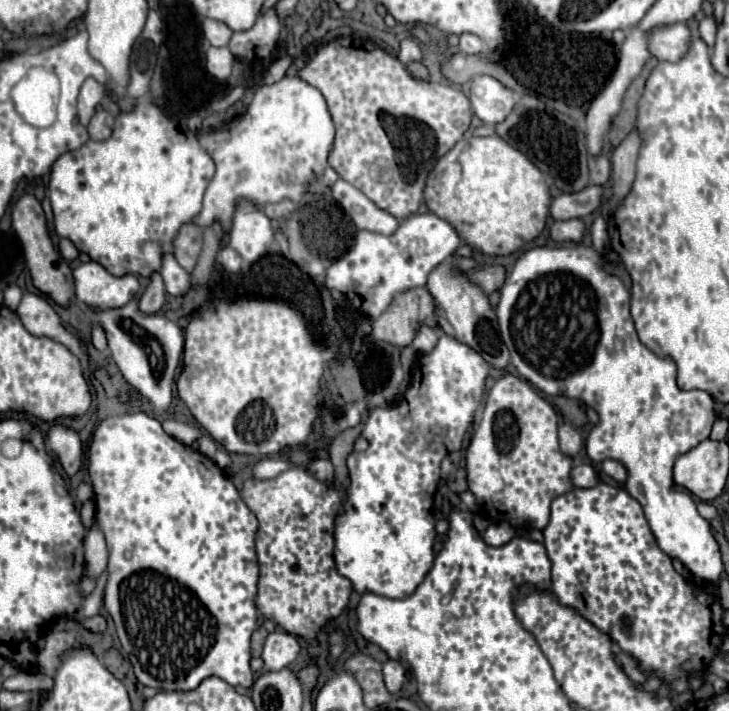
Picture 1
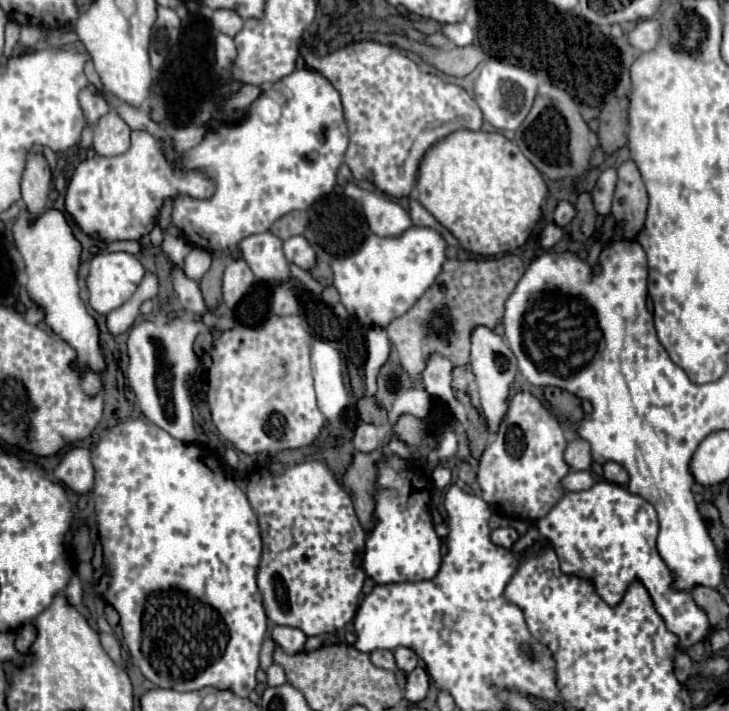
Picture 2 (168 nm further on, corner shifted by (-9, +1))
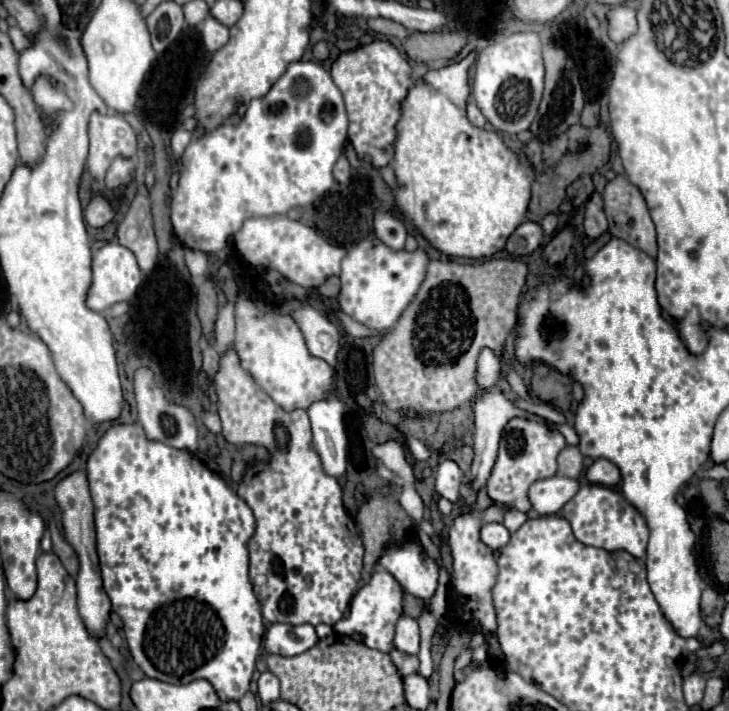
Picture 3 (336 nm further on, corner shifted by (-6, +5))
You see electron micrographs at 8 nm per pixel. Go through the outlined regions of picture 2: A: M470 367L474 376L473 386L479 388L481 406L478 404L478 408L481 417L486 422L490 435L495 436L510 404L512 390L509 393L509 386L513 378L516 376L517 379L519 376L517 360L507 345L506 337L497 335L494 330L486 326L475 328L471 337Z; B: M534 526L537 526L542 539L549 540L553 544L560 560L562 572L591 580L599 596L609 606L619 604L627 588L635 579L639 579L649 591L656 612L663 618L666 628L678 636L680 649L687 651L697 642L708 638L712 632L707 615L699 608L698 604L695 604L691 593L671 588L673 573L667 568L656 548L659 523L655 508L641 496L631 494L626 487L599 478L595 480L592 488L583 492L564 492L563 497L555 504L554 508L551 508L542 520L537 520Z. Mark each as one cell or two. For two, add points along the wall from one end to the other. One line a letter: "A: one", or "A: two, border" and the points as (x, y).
A: one
B: one

